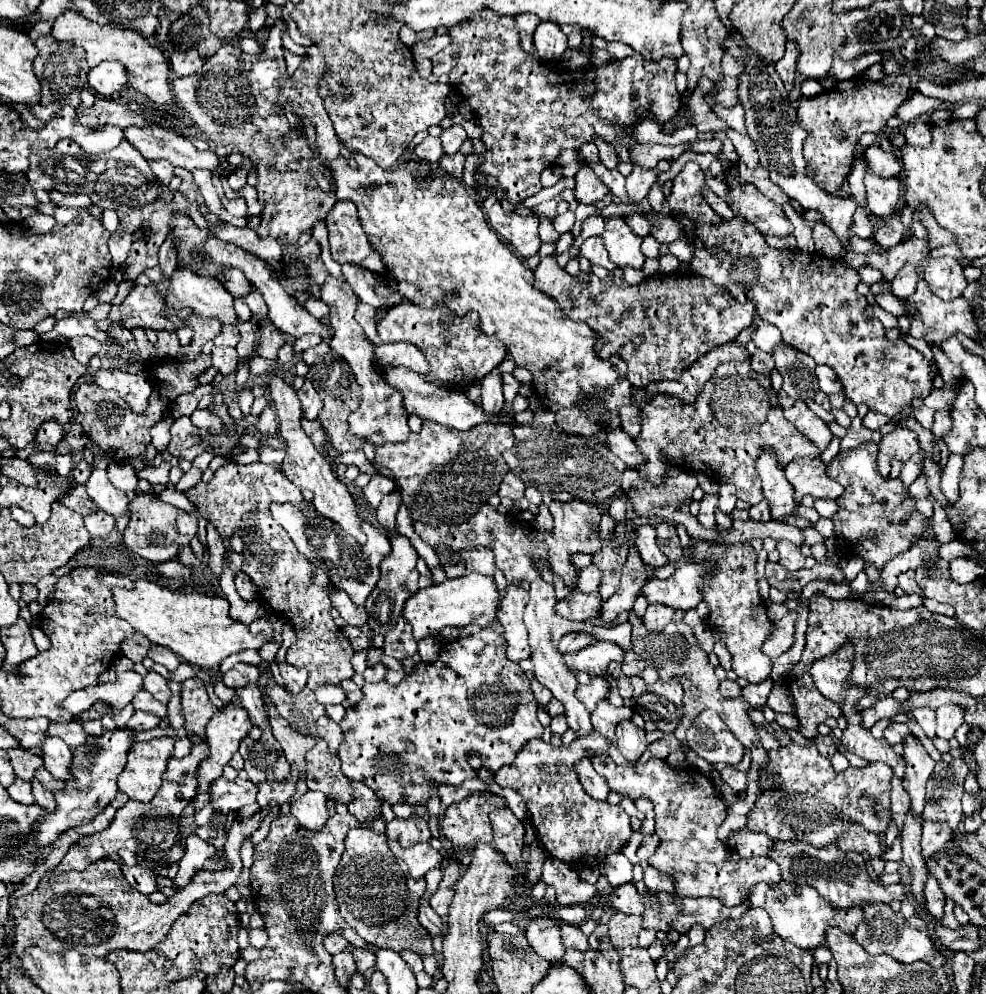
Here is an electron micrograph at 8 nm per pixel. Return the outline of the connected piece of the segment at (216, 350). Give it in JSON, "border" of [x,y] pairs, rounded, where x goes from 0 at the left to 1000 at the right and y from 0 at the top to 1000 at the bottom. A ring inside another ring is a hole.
{"border":[[[216,349],[216,369],[222,373],[222,377],[232,377],[240,371],[242,359],[240,353],[234,349]]]}

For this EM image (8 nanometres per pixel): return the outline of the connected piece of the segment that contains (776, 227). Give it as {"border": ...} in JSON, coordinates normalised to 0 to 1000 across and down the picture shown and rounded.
{"border":[[[741,170],[737,174],[737,184],[739,184],[739,194],[743,196],[743,204],[747,208],[747,214],[762,224],[770,234],[774,236],[798,236],[802,230],[796,230],[796,216],[790,206],[780,202],[768,188],[764,186],[754,186],[745,180],[747,172]]]}

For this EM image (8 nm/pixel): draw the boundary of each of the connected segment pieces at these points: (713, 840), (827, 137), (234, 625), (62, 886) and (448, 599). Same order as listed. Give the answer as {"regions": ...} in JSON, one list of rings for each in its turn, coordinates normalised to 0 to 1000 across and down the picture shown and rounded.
{"regions":[[[[601,762],[601,772],[612,780],[620,796],[646,805],[648,802],[660,804],[664,812],[664,838],[670,848],[664,860],[656,866],[670,878],[676,878],[685,886],[685,900],[689,902],[727,902],[737,912],[749,910],[758,902],[760,894],[768,888],[790,888],[790,872],[780,862],[752,864],[743,854],[727,844],[727,832],[735,826],[737,812],[727,798],[721,784],[711,780],[707,774],[681,774],[672,764],[660,762],[656,768],[644,772],[628,772],[620,762]]],[[[873,77],[847,84],[847,90],[839,90],[827,98],[812,98],[808,116],[812,126],[820,132],[816,140],[814,154],[825,166],[825,174],[829,184],[839,194],[849,194],[863,172],[865,152],[867,146],[877,132],[896,130],[898,124],[908,116],[910,106],[918,102],[920,90],[918,88],[898,88],[891,81],[877,81]]],[[[149,582],[137,585],[137,591],[133,595],[115,593],[115,601],[121,623],[127,623],[153,647],[171,651],[186,665],[204,673],[218,673],[224,669],[228,661],[248,653],[265,653],[265,649],[273,645],[271,639],[259,639],[253,635],[253,629],[238,625],[232,619],[232,607],[226,601],[212,601],[202,597],[175,597]]],[[[295,774],[295,786],[285,788],[265,788],[261,798],[261,808],[265,810],[265,816],[253,820],[253,822],[238,822],[230,846],[226,852],[226,858],[222,860],[222,866],[228,868],[224,876],[202,876],[194,888],[186,894],[180,894],[180,898],[169,904],[169,908],[157,909],[149,900],[142,898],[131,890],[131,886],[121,876],[121,870],[113,864],[102,864],[96,870],[90,870],[86,876],[74,876],[74,878],[62,878],[54,882],[54,886],[42,886],[40,892],[21,902],[17,906],[15,925],[17,925],[17,941],[15,941],[15,961],[21,965],[25,955],[29,951],[40,951],[48,957],[80,957],[82,963],[88,967],[92,963],[106,963],[111,957],[117,955],[131,955],[131,957],[151,957],[161,947],[167,945],[171,931],[192,914],[192,910],[212,898],[228,898],[234,890],[240,888],[244,880],[244,850],[251,842],[255,842],[267,828],[267,824],[273,820],[273,808],[281,806],[283,810],[293,806],[293,802],[299,796],[299,788],[303,786],[301,774]]],[[[478,576],[466,582],[453,582],[433,593],[425,593],[419,601],[411,605],[409,621],[419,629],[419,641],[427,645],[447,635],[449,631],[472,631],[472,629],[492,631],[498,625],[502,625],[504,609],[506,609],[506,597],[500,580]]]]}

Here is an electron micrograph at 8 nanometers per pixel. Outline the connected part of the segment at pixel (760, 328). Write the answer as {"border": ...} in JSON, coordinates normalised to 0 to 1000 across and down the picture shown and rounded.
{"border":[[[766,319],[766,323],[764,323],[764,325],[768,327],[768,337],[766,337],[764,345],[766,345],[772,353],[776,353],[776,355],[784,357],[786,349],[794,345],[794,343],[792,343],[792,333],[790,333],[786,327],[782,327],[782,325],[774,323],[772,319]]]}

